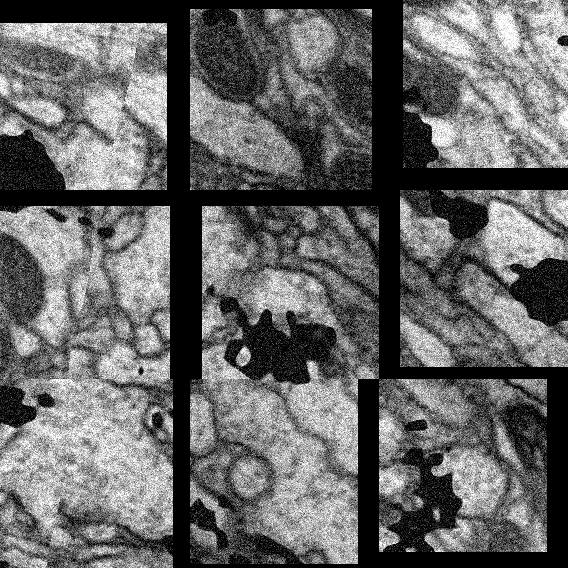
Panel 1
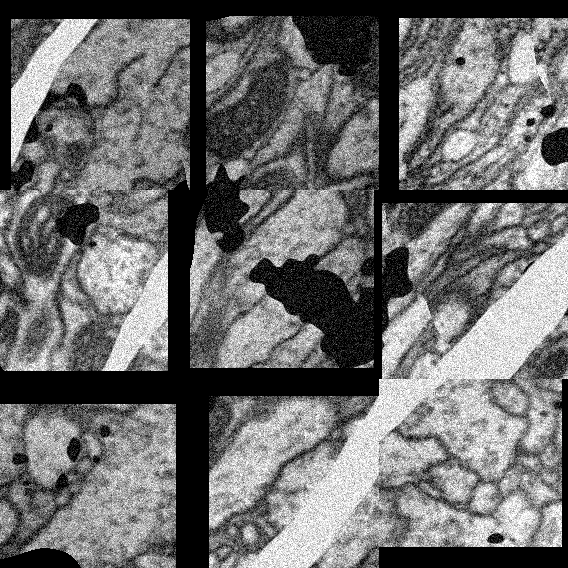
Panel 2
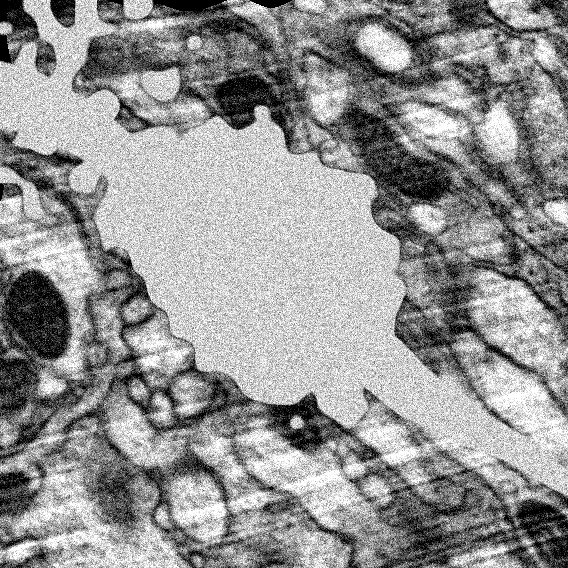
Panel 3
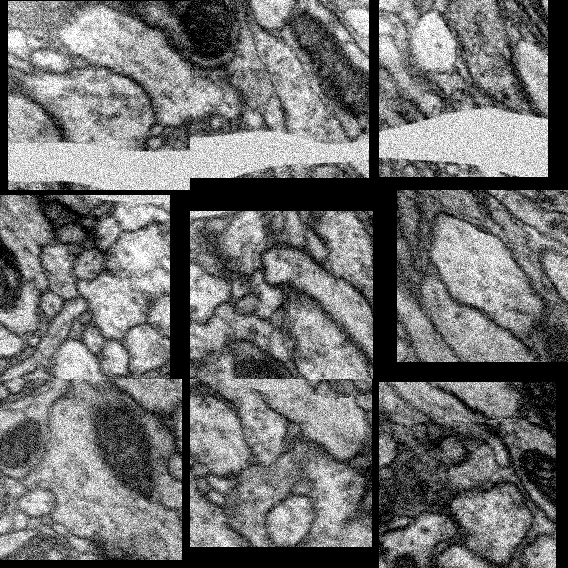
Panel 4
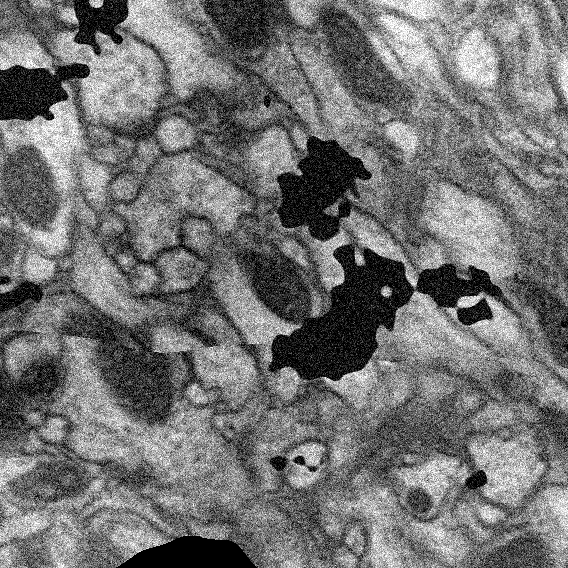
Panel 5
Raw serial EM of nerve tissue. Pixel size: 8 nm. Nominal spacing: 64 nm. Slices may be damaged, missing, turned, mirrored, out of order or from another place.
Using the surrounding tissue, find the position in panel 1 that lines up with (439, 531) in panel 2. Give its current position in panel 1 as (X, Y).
(223, 369)

